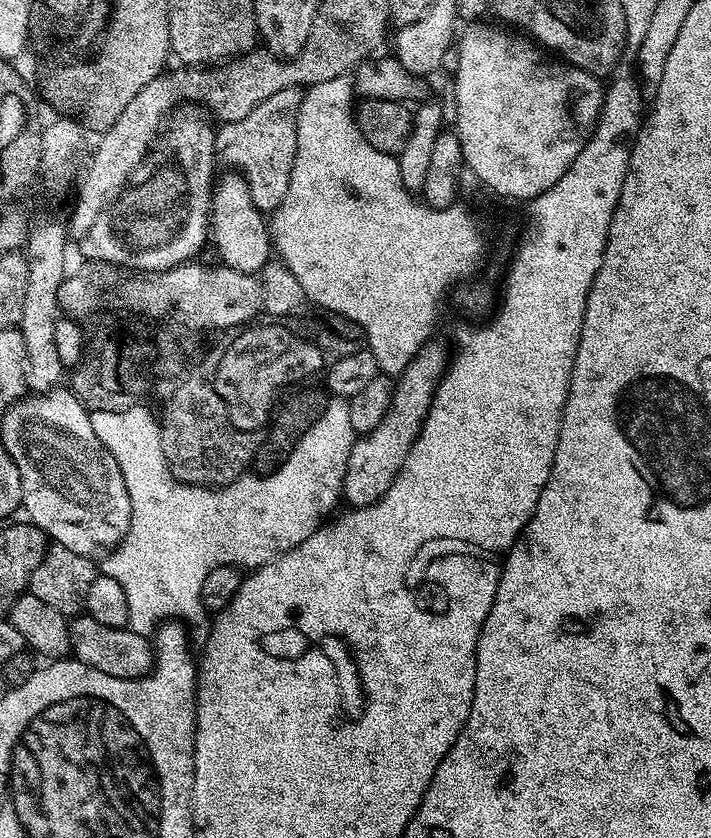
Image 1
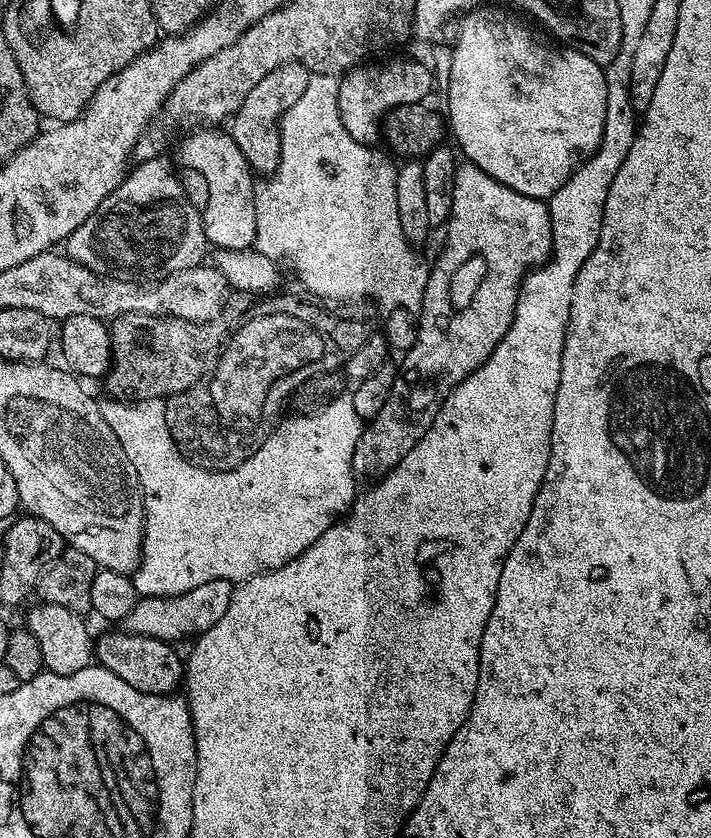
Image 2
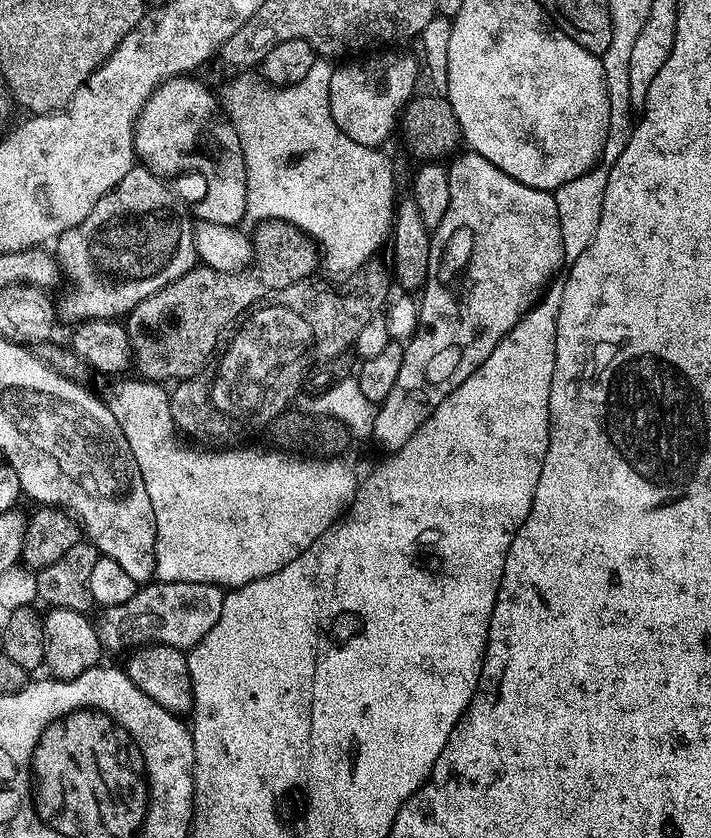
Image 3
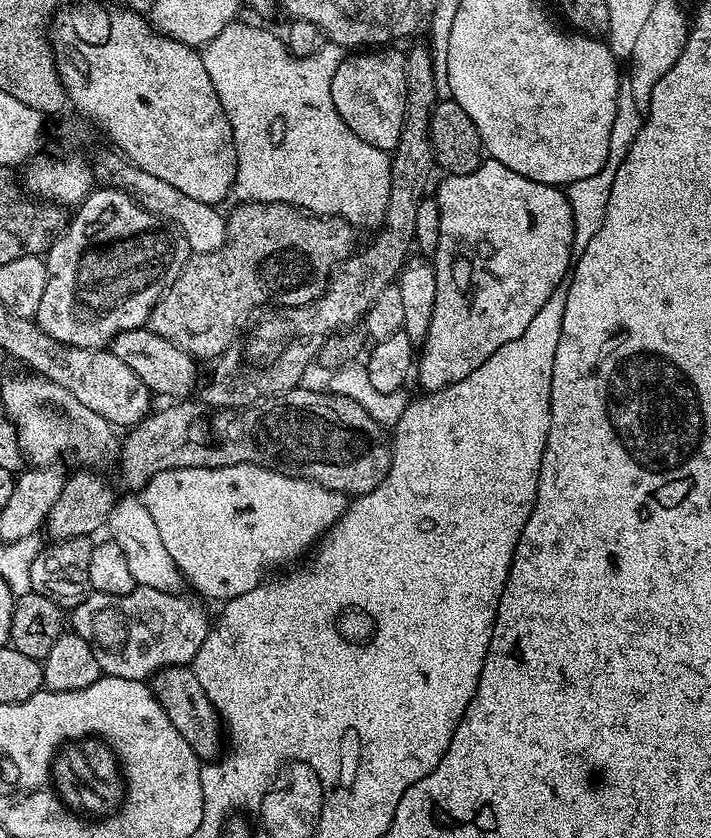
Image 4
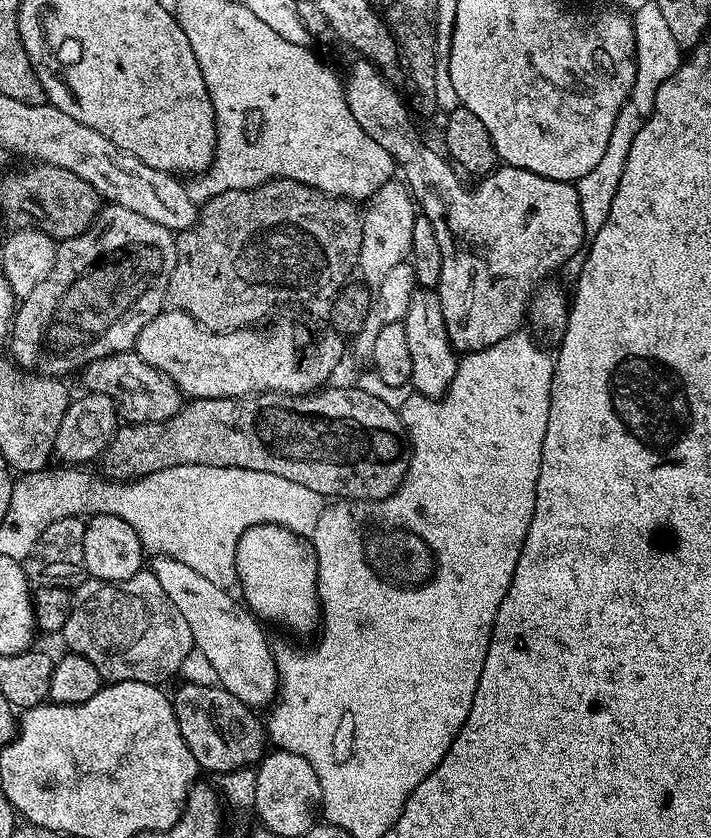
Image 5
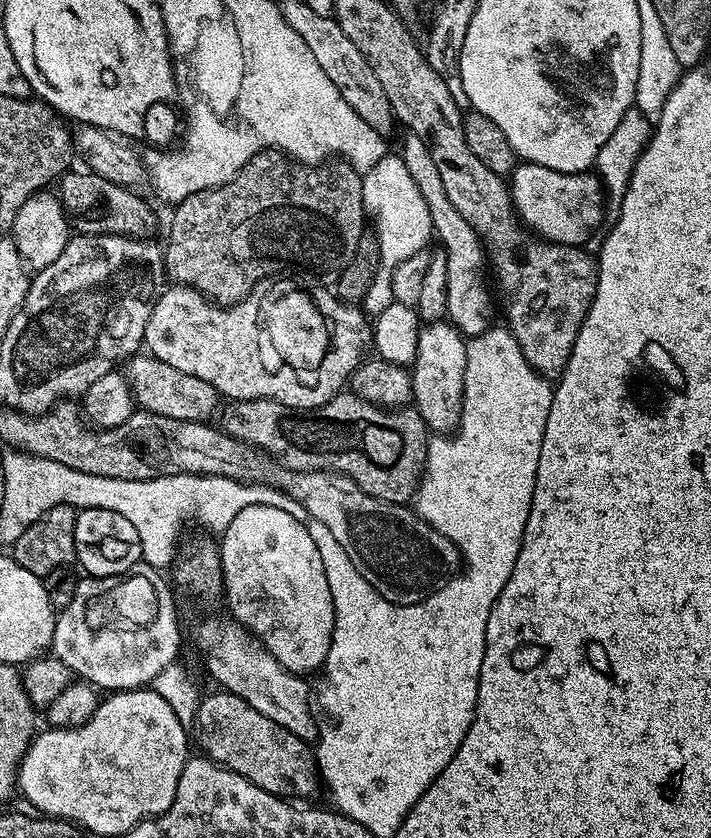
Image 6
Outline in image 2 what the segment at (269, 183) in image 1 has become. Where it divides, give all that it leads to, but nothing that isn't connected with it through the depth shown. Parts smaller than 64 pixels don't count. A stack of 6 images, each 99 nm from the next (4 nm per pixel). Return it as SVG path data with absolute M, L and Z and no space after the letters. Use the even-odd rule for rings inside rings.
M289 60L287 64L278 66L278 70L270 70L270 74L266 74L250 94L246 94L243 106L231 117L232 141L242 150L253 173L271 173L280 161L280 119L291 110L294 102L298 102L298 98L302 98L312 75L299 60Z

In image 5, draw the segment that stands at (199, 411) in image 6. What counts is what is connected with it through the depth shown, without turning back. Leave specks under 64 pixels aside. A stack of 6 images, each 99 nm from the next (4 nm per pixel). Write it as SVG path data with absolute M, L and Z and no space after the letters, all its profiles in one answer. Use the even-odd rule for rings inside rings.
M134 350L115 352L113 356L103 356L90 362L82 369L85 389L108 396L116 404L121 421L130 424L153 424L162 422L182 407L182 393L176 383L166 374L154 370Z

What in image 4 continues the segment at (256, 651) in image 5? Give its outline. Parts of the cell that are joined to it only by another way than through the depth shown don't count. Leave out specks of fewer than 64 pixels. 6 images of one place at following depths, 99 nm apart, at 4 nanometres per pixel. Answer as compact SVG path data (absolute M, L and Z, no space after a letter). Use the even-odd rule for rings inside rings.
M117 499L112 512L108 515L107 531L112 531L111 539L126 554L126 566L130 566L130 574L142 588L153 588L163 592L181 591L186 581L180 575L174 558L170 558L170 550L162 546L162 534L158 534L158 526L154 526L154 518L150 518L150 510L146 510L143 499Z

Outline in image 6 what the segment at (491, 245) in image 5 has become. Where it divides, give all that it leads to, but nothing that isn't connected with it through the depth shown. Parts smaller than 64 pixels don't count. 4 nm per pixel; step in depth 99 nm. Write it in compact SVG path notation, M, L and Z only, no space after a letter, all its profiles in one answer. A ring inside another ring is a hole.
M411 134L405 135L405 137L405 140L400 144L400 149L398 149L398 155L403 160L406 170L410 170L412 187L417 188L422 193L422 198L426 198L426 206L430 210L435 239L437 241L440 239L439 247L446 253L447 319L460 331L461 336L465 338L481 336L490 326L491 320L488 319L492 316L492 296L488 293L487 286L484 285L484 272L486 276L484 245L479 234L470 226L470 222L466 222L466 218L462 218L462 214L458 214L458 210L454 210L454 206L450 206L450 198L446 198L446 190L442 186L442 178L438 175L438 166L434 166L434 158L430 158L430 150L426 150L426 142L422 142L422 138ZM517 163L510 174L512 204L529 232L552 244L587 245L592 231L604 220L606 193L600 177L587 172L559 172L550 166Z

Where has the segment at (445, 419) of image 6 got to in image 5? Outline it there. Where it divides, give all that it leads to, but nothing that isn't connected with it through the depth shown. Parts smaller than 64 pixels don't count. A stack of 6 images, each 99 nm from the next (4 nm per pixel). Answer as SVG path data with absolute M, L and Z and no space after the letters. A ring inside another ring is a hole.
M417 290L412 296L410 310L406 310L406 318L402 323L406 330L406 343L410 349L411 387L416 387L413 389L421 396L439 400L448 393L448 387L454 382L458 363L458 353L452 347L446 330L446 318L442 318L439 295L432 290Z

